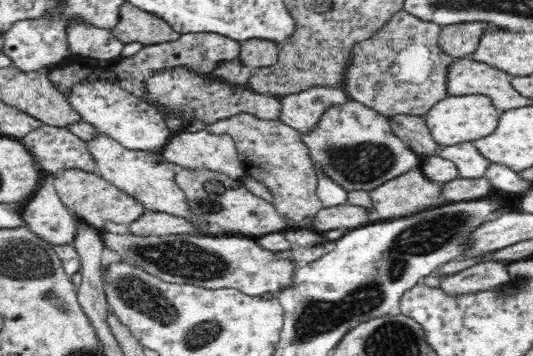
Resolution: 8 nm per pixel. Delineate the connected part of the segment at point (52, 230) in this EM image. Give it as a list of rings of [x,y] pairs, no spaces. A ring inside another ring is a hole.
[[[44,173],[42,183],[23,211],[27,229],[51,246],[74,246],[80,219],[71,214],[55,189],[55,176]]]

